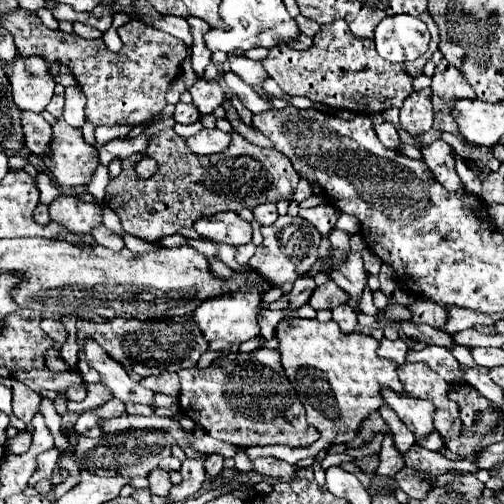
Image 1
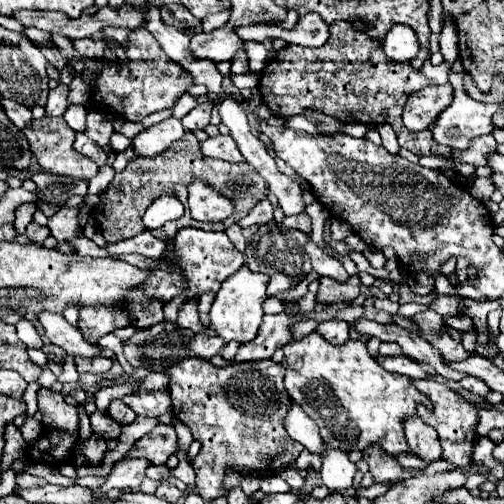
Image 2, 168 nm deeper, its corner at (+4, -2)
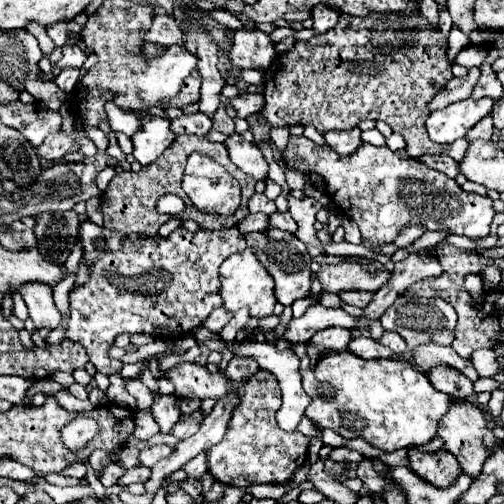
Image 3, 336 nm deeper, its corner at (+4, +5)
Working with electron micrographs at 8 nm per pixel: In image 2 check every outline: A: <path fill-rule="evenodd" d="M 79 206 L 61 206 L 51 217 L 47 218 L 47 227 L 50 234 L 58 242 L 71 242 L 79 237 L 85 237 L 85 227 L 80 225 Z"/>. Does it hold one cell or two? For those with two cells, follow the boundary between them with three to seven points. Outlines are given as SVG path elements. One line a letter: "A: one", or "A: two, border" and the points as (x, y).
A: one

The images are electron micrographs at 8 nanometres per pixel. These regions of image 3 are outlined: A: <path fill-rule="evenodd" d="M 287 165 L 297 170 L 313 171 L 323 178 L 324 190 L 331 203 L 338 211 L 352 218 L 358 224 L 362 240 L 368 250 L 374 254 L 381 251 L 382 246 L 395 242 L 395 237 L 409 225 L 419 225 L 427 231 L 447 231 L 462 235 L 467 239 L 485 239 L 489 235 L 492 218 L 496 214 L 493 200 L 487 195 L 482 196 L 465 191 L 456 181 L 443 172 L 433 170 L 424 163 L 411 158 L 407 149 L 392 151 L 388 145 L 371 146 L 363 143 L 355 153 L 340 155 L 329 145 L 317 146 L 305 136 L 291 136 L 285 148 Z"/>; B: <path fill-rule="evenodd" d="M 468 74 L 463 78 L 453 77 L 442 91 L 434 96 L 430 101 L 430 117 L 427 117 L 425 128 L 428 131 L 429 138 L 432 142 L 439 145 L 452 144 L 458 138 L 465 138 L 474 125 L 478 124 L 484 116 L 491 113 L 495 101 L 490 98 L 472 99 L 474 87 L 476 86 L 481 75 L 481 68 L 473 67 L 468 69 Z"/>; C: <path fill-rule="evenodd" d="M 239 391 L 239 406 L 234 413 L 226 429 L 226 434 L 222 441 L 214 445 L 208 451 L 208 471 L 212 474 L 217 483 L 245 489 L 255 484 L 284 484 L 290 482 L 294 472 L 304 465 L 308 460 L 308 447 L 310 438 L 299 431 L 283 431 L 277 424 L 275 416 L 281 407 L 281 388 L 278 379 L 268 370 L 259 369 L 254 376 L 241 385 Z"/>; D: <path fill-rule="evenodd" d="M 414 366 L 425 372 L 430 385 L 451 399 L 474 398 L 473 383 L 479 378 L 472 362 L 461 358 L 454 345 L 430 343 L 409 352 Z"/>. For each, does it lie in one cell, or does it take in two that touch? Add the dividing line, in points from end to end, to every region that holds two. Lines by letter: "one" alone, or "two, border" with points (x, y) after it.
A: one
B: two, border (471, 97), (453, 101), (444, 107), (431, 111)
C: one
D: two, border (424, 371), (434, 364), (447, 364), (458, 369), (473, 382)

